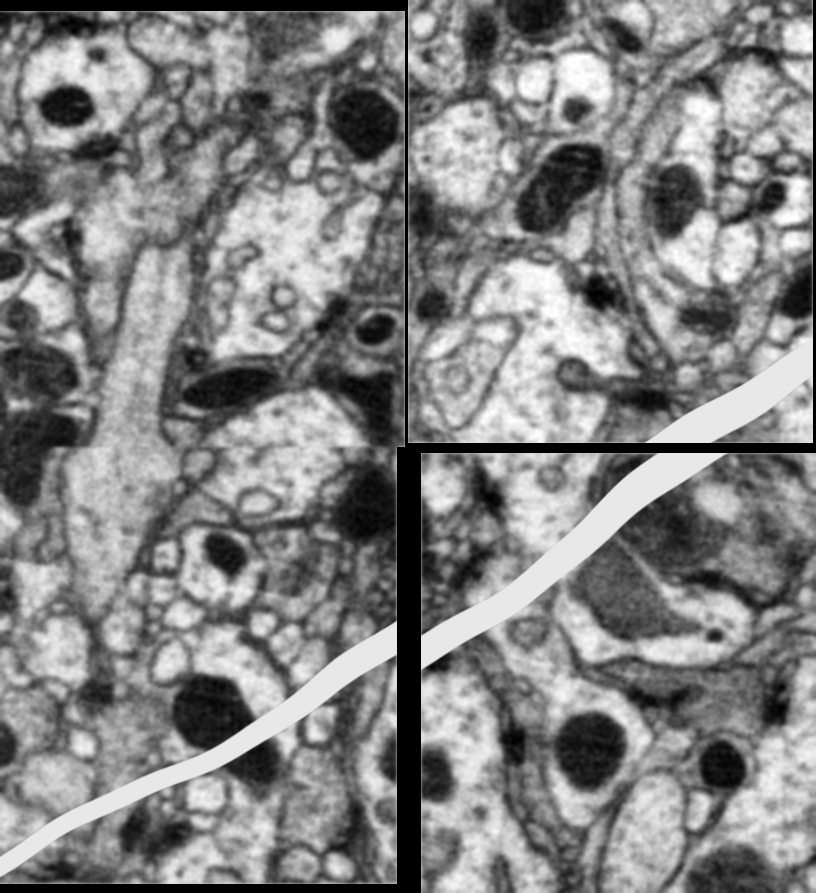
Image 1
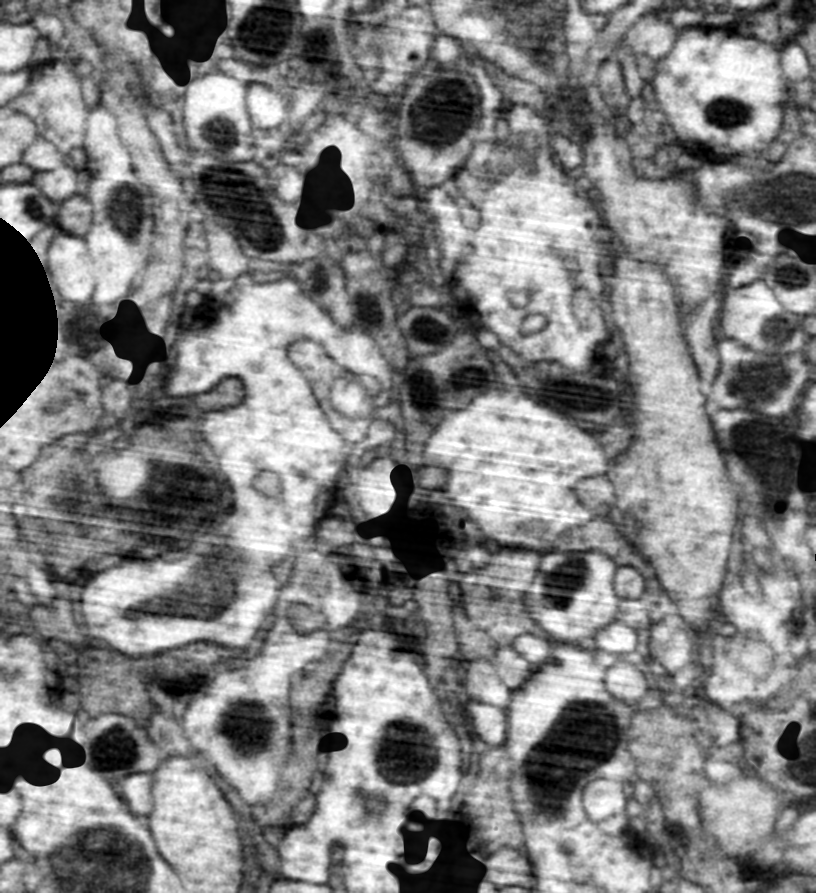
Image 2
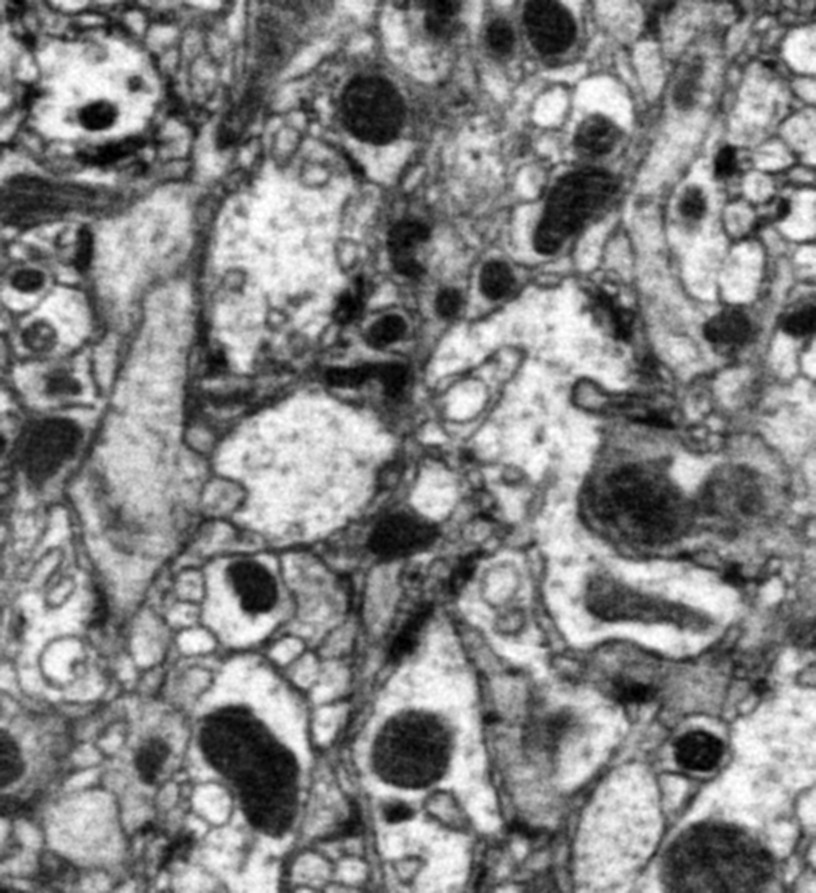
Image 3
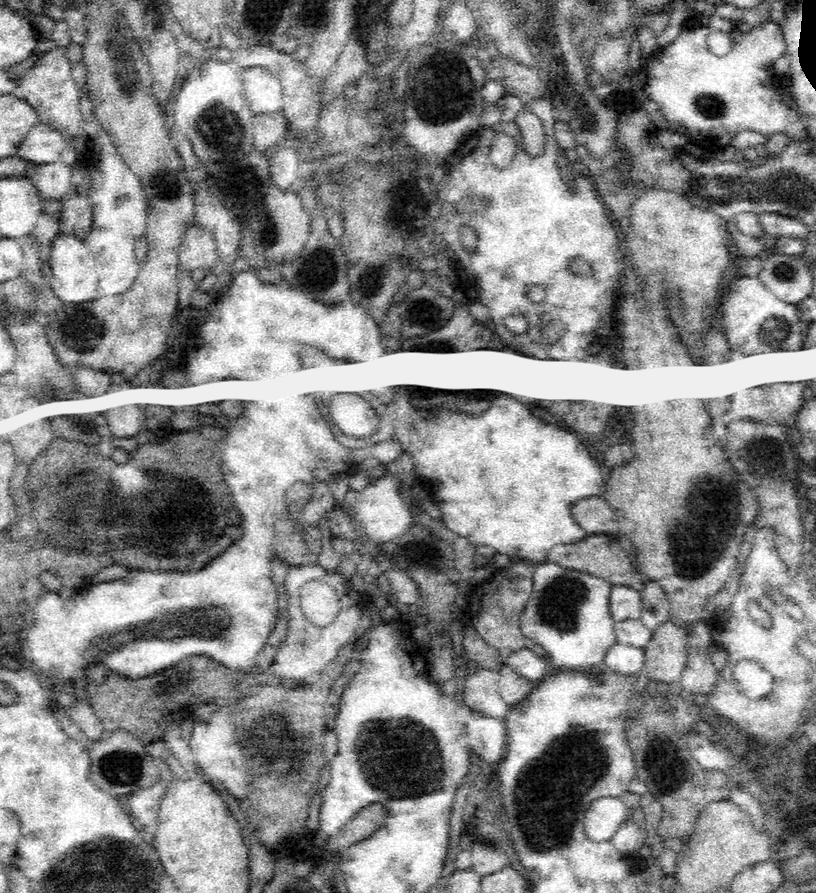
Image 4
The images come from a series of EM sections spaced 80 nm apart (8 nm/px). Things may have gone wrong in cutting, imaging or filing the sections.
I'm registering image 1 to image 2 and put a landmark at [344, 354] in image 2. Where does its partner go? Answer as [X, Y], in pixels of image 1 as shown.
[459, 338]

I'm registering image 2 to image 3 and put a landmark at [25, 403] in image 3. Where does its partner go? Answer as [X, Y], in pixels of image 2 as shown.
[790, 403]

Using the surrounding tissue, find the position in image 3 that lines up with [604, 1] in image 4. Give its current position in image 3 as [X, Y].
[210, 14]

